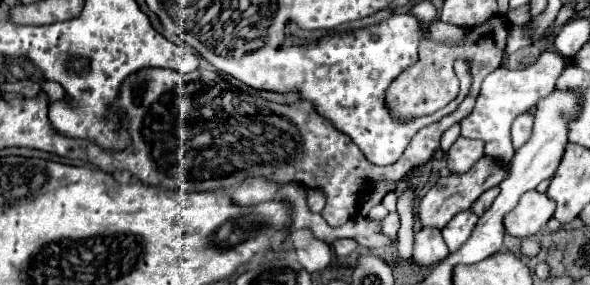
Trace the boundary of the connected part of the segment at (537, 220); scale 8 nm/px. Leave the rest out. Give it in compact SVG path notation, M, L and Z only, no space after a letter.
M536 191L524 193L520 203L512 209L512 213L504 217L506 233L518 239L536 235L554 215L554 207L556 205L544 193L536 193Z

